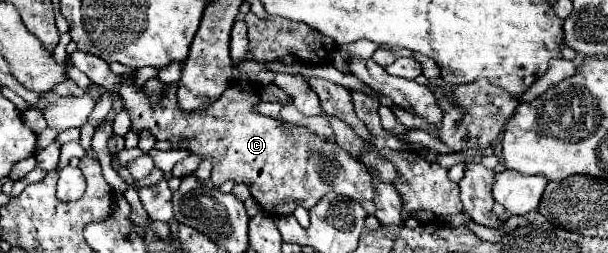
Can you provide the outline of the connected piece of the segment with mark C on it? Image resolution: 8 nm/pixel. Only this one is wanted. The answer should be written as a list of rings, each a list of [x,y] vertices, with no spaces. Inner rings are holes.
[[[124,79],[124,95],[118,97],[130,113],[130,129],[136,135],[148,131],[158,141],[174,143],[172,149],[186,149],[192,155],[210,159],[212,183],[216,187],[226,181],[246,183],[256,203],[270,215],[292,215],[298,205],[312,209],[328,191],[336,191],[358,201],[368,215],[374,215],[376,191],[372,189],[366,167],[352,159],[336,143],[328,143],[308,129],[284,125],[278,119],[260,115],[256,111],[256,105],[260,103],[258,91],[244,91],[236,83],[230,83],[216,103],[192,113],[180,109],[176,91],[178,85],[170,83],[162,101],[152,105],[146,93],[136,89],[134,79]]]

